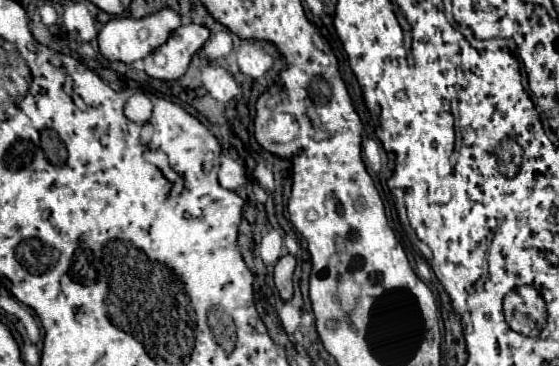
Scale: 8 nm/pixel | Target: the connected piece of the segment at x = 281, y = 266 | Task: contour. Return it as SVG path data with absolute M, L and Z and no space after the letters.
M285 255L275 265L275 287L283 301L291 299L293 295L293 271L295 271L295 257Z

